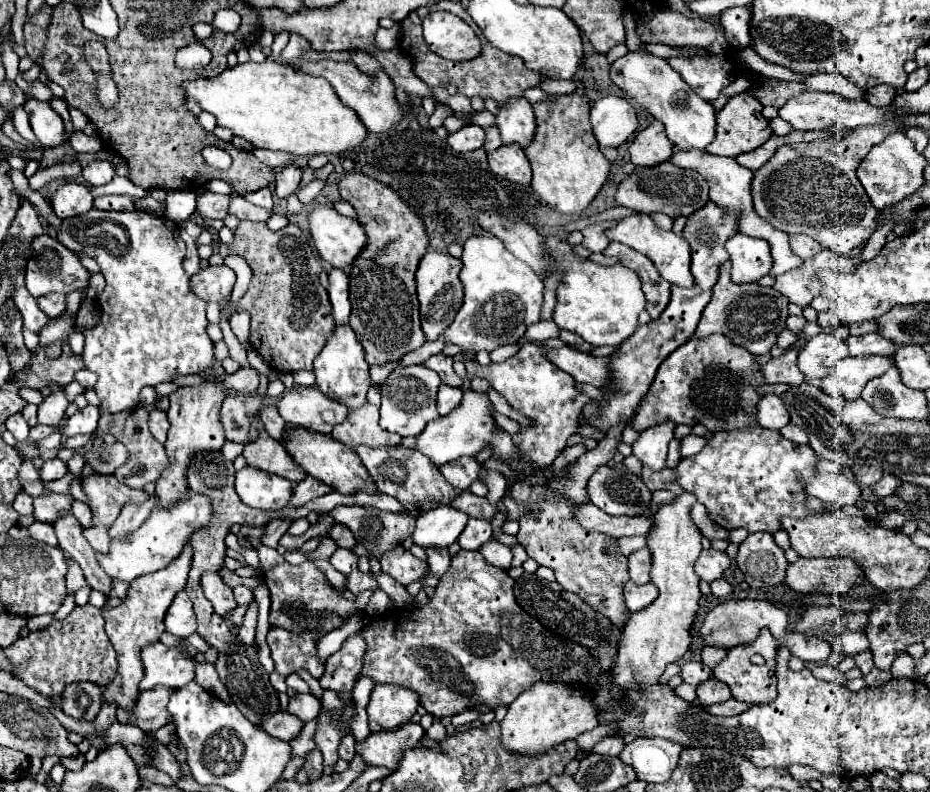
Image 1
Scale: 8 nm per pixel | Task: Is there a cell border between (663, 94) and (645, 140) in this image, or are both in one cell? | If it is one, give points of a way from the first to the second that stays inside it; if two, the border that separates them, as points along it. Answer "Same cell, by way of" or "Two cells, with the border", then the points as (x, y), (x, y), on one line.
Two cells, with the border (654, 119), (658, 119), (658, 121), (661, 121), (664, 124), (666, 135), (668, 136), (668, 139), (672, 140), (672, 143), (674, 143), (676, 149)

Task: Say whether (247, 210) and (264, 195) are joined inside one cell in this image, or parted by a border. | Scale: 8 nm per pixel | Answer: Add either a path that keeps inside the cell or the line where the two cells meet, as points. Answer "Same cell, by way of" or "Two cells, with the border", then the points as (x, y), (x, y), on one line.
Two cells, with the border (244, 196), (244, 199), (247, 199), (250, 203), (253, 203), (258, 207), (273, 210)

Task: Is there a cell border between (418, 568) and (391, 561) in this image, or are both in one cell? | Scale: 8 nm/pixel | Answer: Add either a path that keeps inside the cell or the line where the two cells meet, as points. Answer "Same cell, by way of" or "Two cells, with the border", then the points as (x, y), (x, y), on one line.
Same cell, by way of (418, 566)

